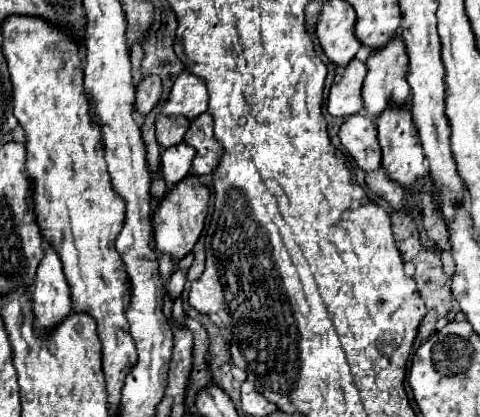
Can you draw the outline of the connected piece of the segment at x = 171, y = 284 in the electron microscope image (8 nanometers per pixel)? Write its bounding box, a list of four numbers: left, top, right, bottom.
[166,270,186,300]

